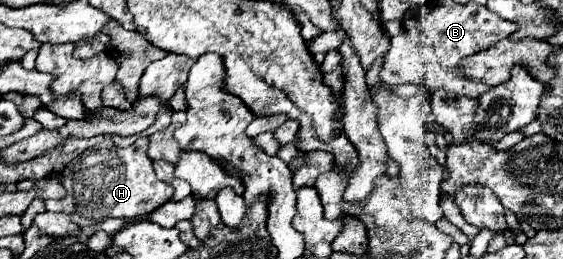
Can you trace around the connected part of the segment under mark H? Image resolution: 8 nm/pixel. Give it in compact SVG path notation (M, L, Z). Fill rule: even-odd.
M139 138L129 148L119 148L111 140L99 142L95 148L83 152L79 158L75 158L69 166L63 170L63 198L49 198L45 200L45 208L49 212L67 212L71 214L73 222L79 222L79 226L95 226L105 218L137 218L137 216L149 216L153 210L163 206L173 196L173 188L165 182L161 182L151 166L151 160L147 158L147 146L149 138Z

